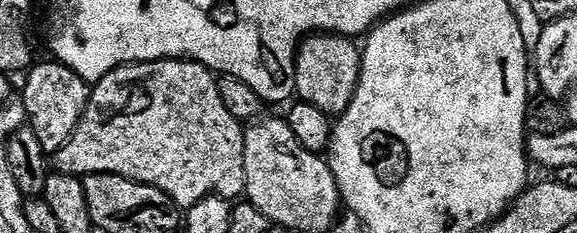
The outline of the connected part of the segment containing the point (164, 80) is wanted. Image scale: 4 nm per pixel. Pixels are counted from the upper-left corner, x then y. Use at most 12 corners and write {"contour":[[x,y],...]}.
{"contour":[[126,64],[55,156],[188,208],[245,192],[212,70]]}

